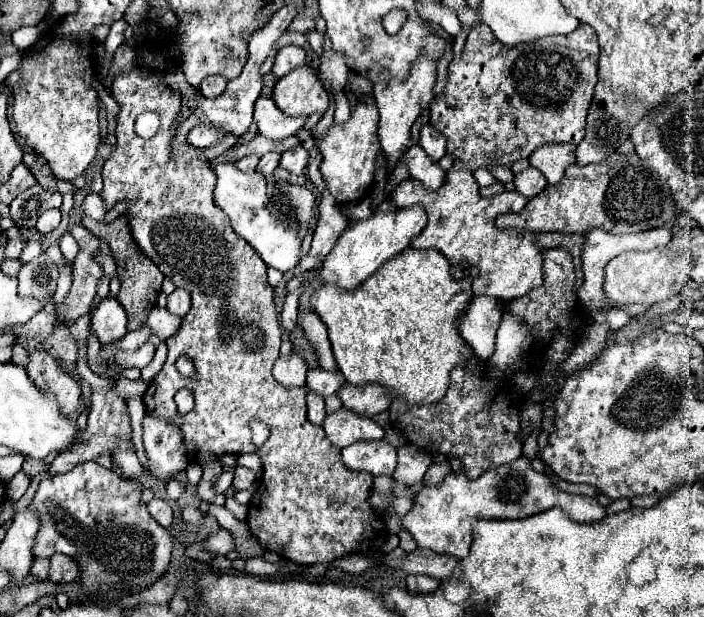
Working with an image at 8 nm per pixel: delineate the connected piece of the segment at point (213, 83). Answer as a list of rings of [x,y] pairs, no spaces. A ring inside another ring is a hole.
[[[208,76],[208,78],[204,78],[202,84],[200,84],[200,92],[202,92],[206,98],[216,98],[218,94],[224,92],[226,82],[228,82],[228,80],[226,80],[224,76]]]

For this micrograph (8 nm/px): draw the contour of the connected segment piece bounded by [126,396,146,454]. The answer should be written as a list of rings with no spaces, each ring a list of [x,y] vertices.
[[[134,396],[134,398],[128,398],[126,400],[128,404],[128,412],[130,412],[130,420],[132,420],[132,442],[138,450],[138,454],[142,454],[142,418],[146,416],[146,410],[144,410],[144,402],[142,398]]]

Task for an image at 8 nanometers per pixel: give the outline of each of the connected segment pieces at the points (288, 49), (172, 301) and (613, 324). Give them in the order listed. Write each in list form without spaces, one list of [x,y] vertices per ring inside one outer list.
[[[282,46],[276,54],[276,62],[272,68],[272,74],[276,80],[280,80],[282,76],[286,76],[288,72],[292,72],[294,68],[298,68],[300,64],[306,62],[306,54],[302,48],[298,46]]]
[[[176,288],[168,296],[168,310],[178,314],[178,316],[186,316],[190,310],[190,292],[184,288]]]
[[[620,308],[606,311],[606,322],[611,330],[619,330],[630,322],[630,318],[632,318],[632,316],[630,316],[630,314],[626,314],[626,312],[624,312],[624,310],[620,310]]]

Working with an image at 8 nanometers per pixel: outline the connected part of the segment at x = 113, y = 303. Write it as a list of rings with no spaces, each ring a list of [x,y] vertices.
[[[106,298],[92,314],[92,330],[102,346],[110,346],[126,336],[126,312],[116,298]]]

